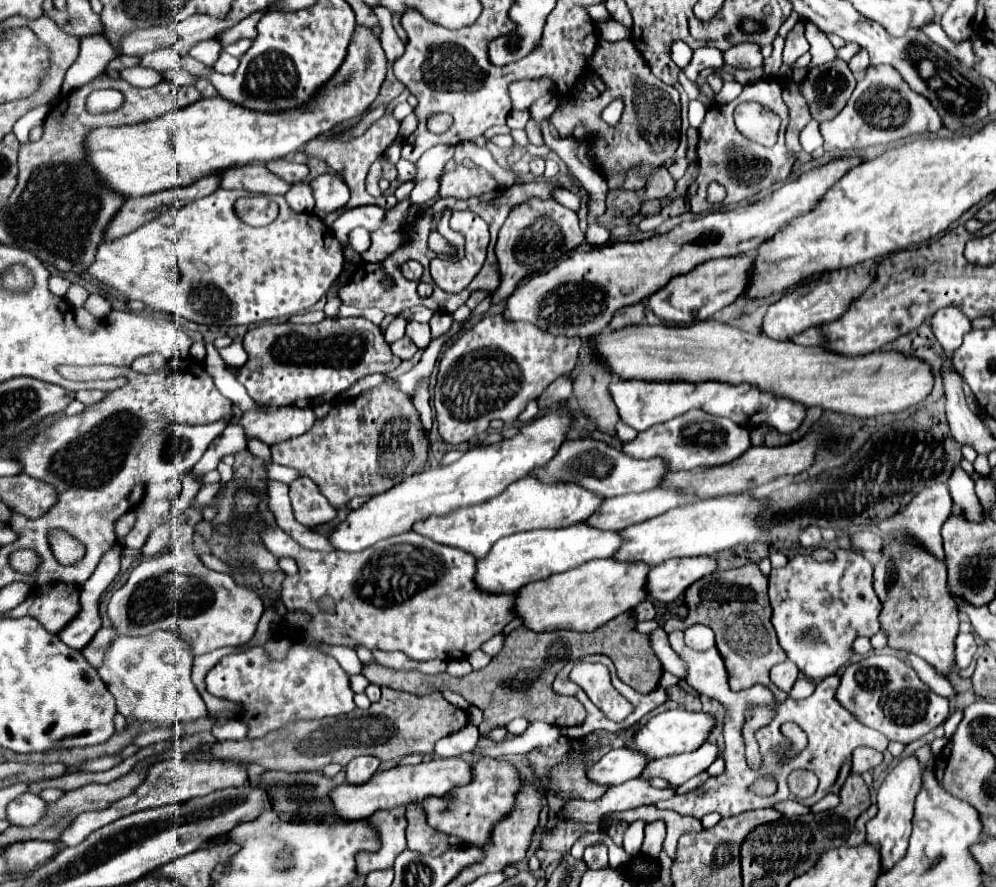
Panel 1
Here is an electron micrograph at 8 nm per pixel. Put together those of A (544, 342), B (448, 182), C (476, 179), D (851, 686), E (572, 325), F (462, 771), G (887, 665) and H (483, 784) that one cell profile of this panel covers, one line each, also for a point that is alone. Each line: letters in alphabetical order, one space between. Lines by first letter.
A
B C
D G
E
F
H

